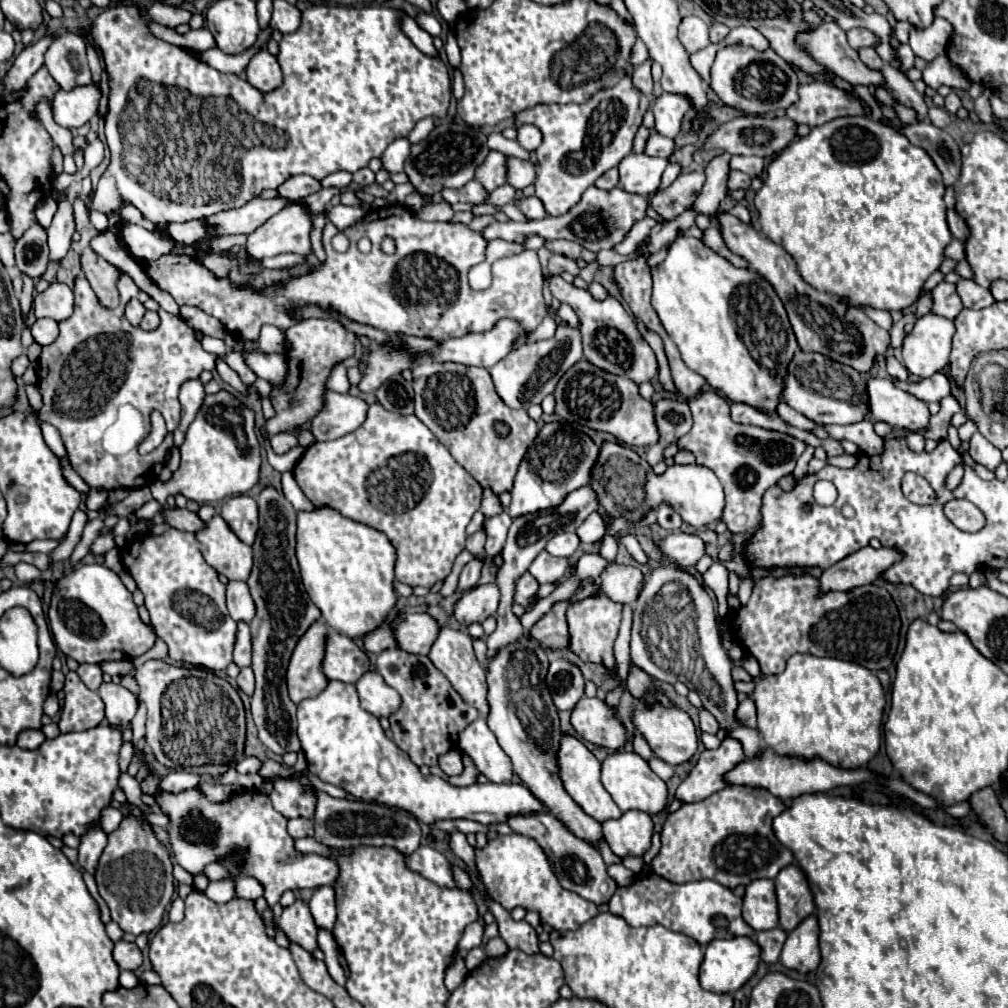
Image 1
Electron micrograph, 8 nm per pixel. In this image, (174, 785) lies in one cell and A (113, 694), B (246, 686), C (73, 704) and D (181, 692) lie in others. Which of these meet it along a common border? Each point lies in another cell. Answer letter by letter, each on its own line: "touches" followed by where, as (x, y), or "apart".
A: apart
B: apart
C: apart
D: touches (189, 771)

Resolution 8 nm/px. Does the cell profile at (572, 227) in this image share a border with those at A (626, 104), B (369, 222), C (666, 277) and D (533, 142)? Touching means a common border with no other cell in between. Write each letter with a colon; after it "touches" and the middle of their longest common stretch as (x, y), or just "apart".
A: touches (573, 206)
B: touches (483, 236)
C: apart
D: apart

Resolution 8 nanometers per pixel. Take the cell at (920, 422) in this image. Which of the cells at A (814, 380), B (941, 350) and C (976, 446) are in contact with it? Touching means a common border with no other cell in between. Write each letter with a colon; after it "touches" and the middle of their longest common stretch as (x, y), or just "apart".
A: touches (868, 401)
B: apart
C: apart

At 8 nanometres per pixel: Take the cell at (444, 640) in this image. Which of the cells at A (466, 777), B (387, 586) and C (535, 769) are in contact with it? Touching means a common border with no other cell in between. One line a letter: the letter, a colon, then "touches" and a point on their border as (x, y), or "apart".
A: apart
B: apart
C: touches (487, 692)

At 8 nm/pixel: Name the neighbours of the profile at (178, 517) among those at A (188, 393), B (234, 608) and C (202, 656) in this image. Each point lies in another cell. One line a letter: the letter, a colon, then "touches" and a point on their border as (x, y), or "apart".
A: apart
B: apart
C: touches (181, 530)

